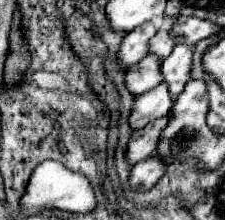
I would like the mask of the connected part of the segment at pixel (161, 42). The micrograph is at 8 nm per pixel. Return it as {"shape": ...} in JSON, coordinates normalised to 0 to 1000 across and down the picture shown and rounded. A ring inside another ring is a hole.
{"shape":[[[733,77],[716,132],[689,150],[689,168],[671,177],[662,195],[662,250],[707,250],[707,277],[724,277],[760,223],[769,223],[769,186],[751,168],[751,132],[760,132],[760,105],[769,105],[769,77]]]}

